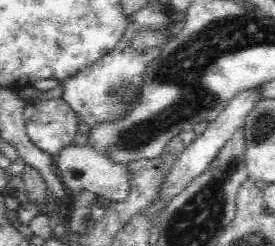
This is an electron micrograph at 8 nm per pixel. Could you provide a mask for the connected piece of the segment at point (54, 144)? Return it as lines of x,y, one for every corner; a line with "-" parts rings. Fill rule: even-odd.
58,97
46,101
38,98
27,104
24,120
30,143
55,157
63,147
74,143
80,118

